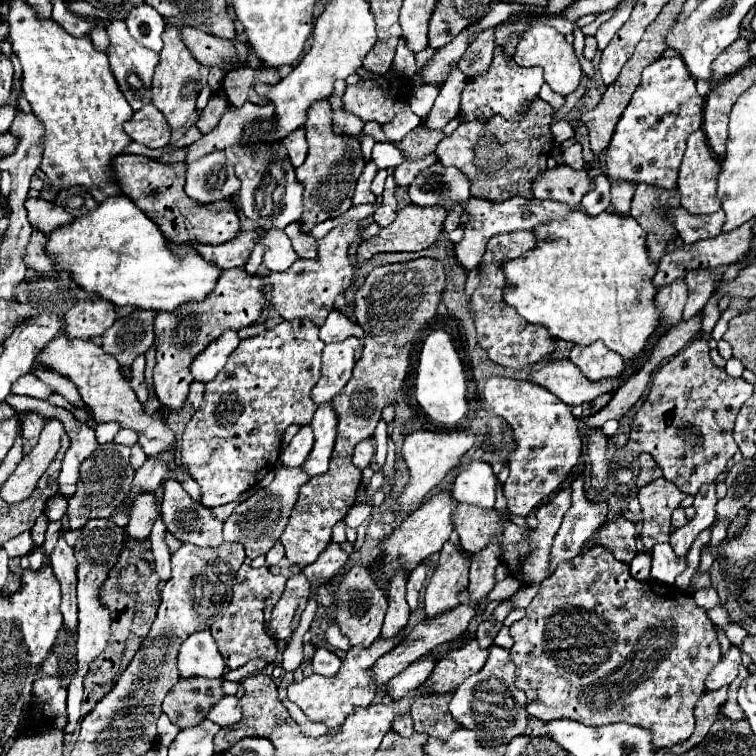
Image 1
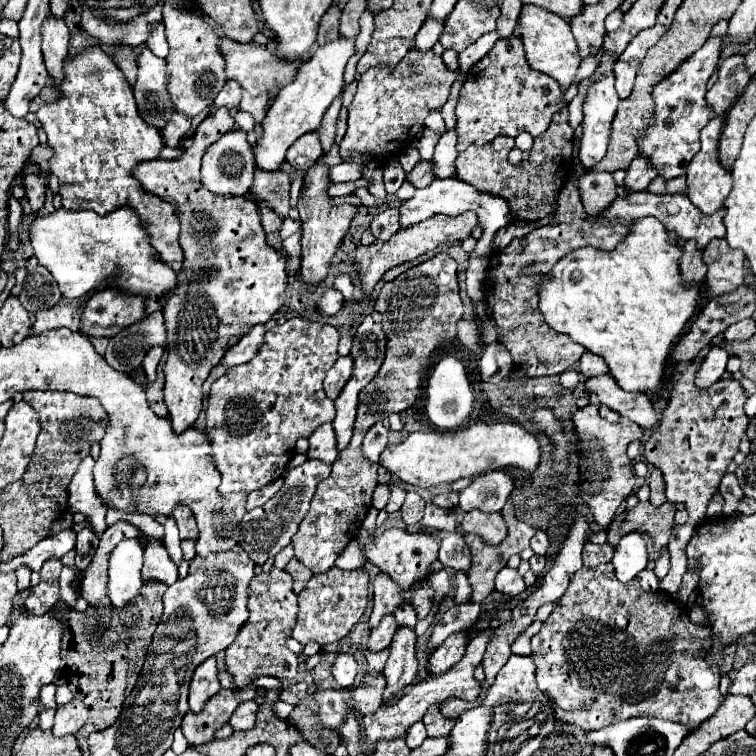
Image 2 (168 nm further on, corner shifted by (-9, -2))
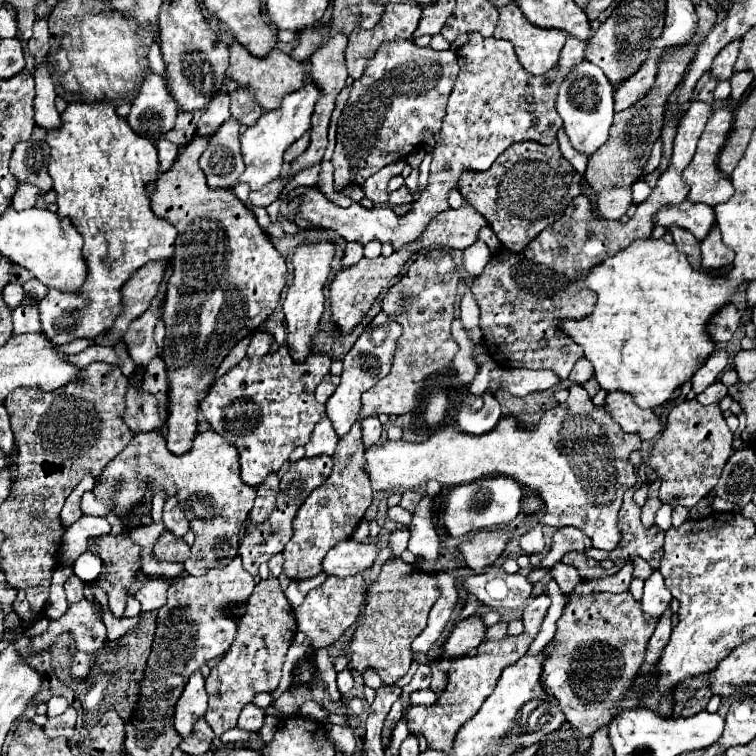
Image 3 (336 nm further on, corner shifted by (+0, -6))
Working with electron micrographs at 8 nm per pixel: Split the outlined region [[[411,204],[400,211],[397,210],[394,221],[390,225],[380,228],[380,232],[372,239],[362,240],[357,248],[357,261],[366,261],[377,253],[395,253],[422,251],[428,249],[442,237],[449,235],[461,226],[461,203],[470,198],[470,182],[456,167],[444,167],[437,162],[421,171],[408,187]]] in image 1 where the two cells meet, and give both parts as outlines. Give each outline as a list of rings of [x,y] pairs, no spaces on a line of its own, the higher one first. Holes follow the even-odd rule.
[[[437,162],[421,171],[416,179],[408,187],[411,203],[421,207],[444,207],[448,210],[448,218],[444,220],[443,232],[449,235],[454,229],[461,226],[460,215],[462,215],[461,203],[470,198],[470,182],[465,175],[456,167],[444,167],[444,164]]]
[[[414,203],[406,205],[400,211],[397,210],[395,219],[390,225],[380,228],[380,232],[372,239],[362,240],[357,248],[357,261],[366,261],[377,253],[417,252],[428,249],[444,235],[444,220],[448,218],[448,214],[448,210],[444,207],[421,207]]]

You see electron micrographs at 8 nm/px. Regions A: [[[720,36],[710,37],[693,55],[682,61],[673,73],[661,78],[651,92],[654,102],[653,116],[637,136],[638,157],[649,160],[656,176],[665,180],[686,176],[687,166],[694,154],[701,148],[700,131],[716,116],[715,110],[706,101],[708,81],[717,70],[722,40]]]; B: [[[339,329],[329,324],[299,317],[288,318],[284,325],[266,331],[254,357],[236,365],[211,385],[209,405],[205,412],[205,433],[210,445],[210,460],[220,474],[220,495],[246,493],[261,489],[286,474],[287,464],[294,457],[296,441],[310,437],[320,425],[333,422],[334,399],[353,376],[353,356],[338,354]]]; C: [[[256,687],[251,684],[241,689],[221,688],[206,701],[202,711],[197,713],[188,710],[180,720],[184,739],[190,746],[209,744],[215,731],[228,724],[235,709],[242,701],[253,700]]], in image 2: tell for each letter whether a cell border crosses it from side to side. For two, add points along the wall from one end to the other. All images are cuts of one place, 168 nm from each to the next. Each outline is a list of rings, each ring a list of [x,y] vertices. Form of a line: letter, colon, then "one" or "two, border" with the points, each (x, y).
A: one
B: two, border (340, 356), (326, 371), (322, 381), (324, 393), (333, 400)
C: one

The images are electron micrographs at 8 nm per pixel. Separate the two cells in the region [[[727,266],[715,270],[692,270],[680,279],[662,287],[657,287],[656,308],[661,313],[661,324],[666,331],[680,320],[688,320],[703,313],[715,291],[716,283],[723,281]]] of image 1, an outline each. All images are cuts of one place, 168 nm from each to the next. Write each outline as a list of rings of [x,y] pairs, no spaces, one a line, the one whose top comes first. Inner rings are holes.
[[[720,266],[715,270],[692,270],[683,277],[689,290],[687,303],[683,310],[683,319],[688,320],[694,315],[703,313],[708,299],[717,289],[716,283],[723,281],[726,270],[727,266]]]
[[[684,278],[679,282],[657,287],[656,308],[661,313],[661,324],[665,326],[666,331],[682,320],[688,294]]]

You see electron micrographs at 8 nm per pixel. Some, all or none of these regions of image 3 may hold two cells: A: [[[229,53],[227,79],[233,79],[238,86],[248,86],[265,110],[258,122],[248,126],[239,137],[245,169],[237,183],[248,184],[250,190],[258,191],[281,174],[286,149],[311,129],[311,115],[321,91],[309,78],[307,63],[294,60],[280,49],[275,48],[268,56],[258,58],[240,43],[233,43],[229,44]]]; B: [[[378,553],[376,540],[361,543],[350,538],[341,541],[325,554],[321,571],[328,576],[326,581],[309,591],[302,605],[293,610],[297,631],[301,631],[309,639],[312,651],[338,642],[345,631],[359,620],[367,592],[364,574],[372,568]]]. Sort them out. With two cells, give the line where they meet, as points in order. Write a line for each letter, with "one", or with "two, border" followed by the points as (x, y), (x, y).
A: two, border (308, 77), (299, 89), (289, 92), (281, 100), (277, 108), (265, 111)
B: two, border (363, 574), (357, 572), (345, 577), (328, 576)

